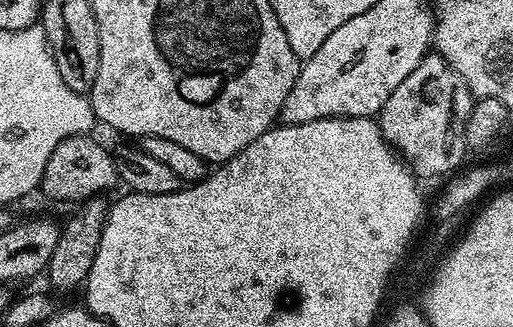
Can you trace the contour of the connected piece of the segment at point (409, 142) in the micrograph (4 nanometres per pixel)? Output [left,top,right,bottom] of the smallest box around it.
[376,55,475,178]

